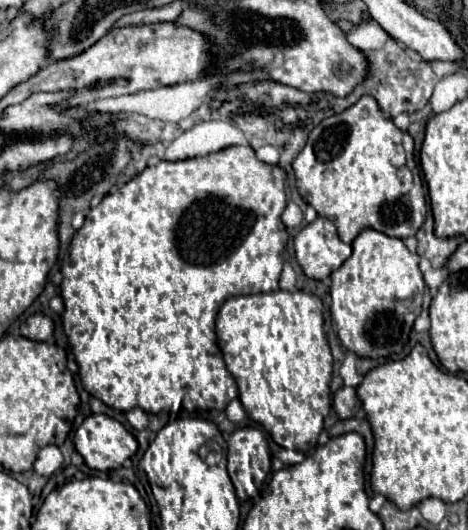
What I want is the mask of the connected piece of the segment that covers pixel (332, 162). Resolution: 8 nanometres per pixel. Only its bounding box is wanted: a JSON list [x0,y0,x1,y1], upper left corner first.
[294,96,426,244]

